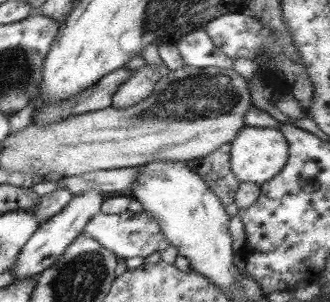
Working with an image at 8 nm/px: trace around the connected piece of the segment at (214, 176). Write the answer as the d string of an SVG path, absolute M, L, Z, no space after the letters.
M223 144L210 155L197 160L191 159L186 163L186 168L194 171L224 206L234 202L240 184L231 172L229 152L230 145Z

